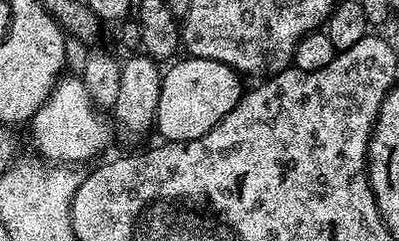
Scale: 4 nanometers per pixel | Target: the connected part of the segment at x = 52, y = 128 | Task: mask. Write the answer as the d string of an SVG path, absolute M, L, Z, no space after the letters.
M60 77L59 83L55 85L55 90L45 100L45 104L39 109L29 123L31 129L31 138L35 141L35 146L44 154L42 157L51 164L83 164L79 162L87 162L90 158L95 158L107 145L111 142L111 130L113 134L113 126L110 121L99 116L100 111L91 103L89 92L85 92L85 84L82 77L67 78Z

